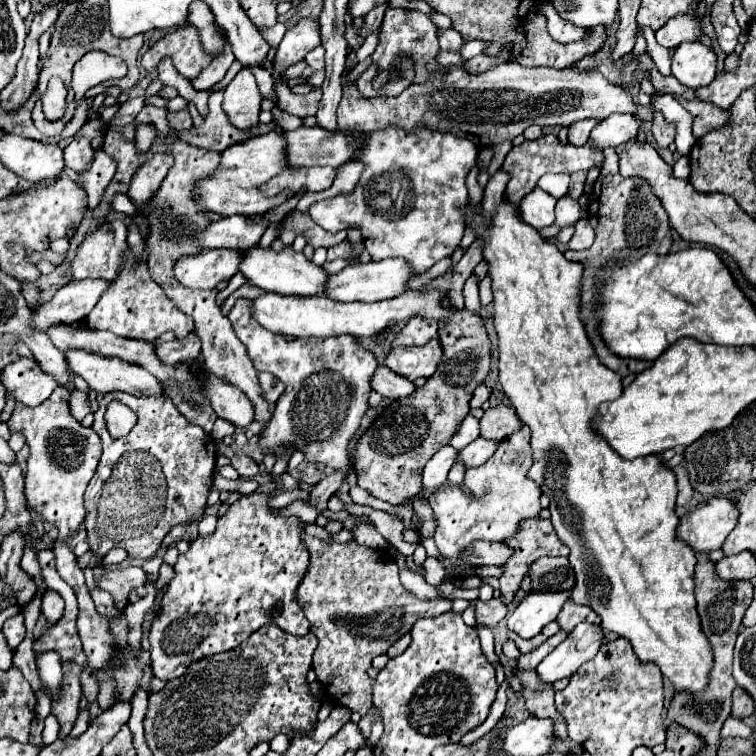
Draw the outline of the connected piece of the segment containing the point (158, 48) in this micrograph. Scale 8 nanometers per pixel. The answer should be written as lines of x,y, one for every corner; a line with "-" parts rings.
193,26
165,35
143,55
141,65
145,71
153,71
163,57
171,57
179,75
189,81
211,63
210,57
204,53
198,31

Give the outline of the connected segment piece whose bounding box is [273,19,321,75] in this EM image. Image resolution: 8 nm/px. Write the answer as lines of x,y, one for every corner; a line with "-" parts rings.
301,19
295,27
291,27
283,41
277,47
275,61
273,61
273,73
283,75
287,67
303,61
303,57
321,43
319,37
319,25
313,19

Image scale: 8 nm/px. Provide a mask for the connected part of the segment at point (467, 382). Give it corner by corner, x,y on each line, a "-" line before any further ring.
467,309
461,311
451,325
439,325
439,339
445,355
433,377
429,377
427,383
413,393
413,397
401,397
383,409
351,453
355,459
359,487
391,505
399,505
409,499
415,501
415,517
419,521
421,541
433,537
437,527
429,503
419,499
421,471
425,463
451,441
457,427
469,413
469,401
475,387
485,381
491,369
491,341
481,315

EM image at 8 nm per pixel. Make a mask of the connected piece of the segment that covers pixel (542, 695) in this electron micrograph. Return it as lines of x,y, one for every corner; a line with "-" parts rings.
519,671
515,673
515,677
521,681
523,685
523,699
527,705
527,711
531,711
537,717
551,717
555,719
555,729
559,733
559,739
563,739
569,745
569,751
575,755
581,755
583,749
579,745
575,745
569,737
567,737
567,727
563,725
563,717
559,717
559,713
555,713
555,705
553,705
553,685
545,683
539,679
537,671

